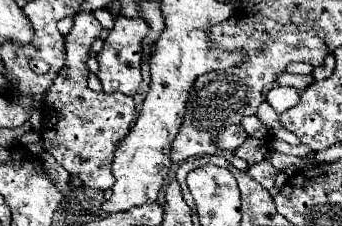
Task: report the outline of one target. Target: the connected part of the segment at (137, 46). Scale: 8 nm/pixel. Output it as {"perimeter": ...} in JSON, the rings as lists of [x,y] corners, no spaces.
{"perimeter":[[[115,18],[115,26],[105,40],[105,48],[97,54],[99,62],[99,80],[103,84],[103,92],[123,92],[135,94],[141,84],[141,54],[143,54],[143,38],[149,34],[149,24],[143,18]]]}

